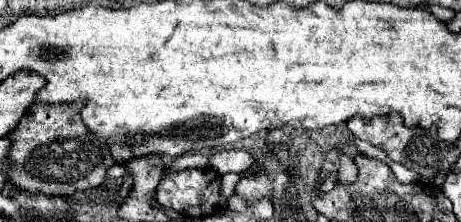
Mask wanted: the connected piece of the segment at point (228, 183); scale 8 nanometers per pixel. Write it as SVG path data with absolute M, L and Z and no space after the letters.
M235 173L221 175L221 195L223 195L225 199L235 193L235 185L237 185L239 179L241 179L241 175L235 175Z

